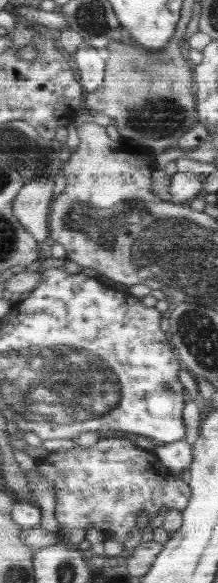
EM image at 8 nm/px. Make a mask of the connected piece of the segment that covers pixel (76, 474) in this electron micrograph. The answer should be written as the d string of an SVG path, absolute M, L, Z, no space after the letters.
M101 439L91 446L77 445L72 450L62 450L51 453L49 457L36 459L35 463L36 472L54 483L54 517L63 531L93 529L122 544L137 527L141 512L146 514L148 526L163 507L169 511L182 511L188 507L188 500L192 497L190 486L161 462L153 450L131 447L131 441L127 439Z

